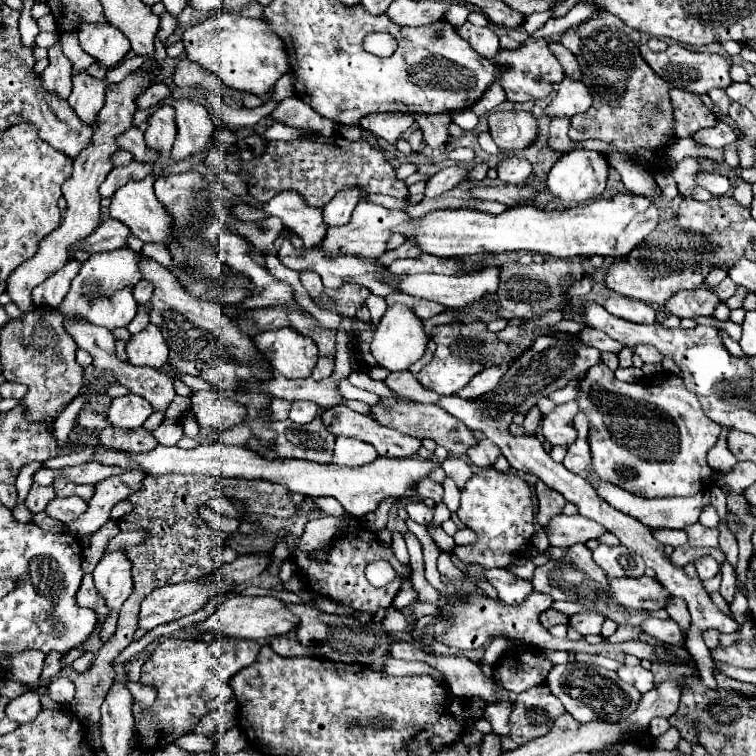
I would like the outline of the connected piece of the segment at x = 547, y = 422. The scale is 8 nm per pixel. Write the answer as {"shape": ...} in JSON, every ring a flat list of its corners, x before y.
{"shape":[[568,402,568,404,562,404,562,406,556,406,550,414,544,416,542,424,540,424,540,430,542,430,542,436,552,444,560,444,560,446,570,446,578,432,574,426,570,426,574,422,574,416,578,414,578,404,576,402]]}

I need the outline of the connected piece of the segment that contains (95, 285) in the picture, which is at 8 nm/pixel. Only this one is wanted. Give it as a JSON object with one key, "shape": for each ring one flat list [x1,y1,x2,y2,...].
{"shape":[[122,246,112,252,92,254,86,262,82,262,78,276,72,280,72,288,66,300,62,302,60,312,64,316,80,316,92,324,98,324,110,330,124,328,136,316,138,304,134,304,132,290,144,278,140,270,142,258,144,258,142,252,134,252,128,246]]}

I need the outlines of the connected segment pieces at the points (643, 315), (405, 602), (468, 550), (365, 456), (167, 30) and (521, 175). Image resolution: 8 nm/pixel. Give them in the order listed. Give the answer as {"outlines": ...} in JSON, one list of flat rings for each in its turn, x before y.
{"outlines":[[[612,296,606,300,604,308,622,318,622,320,630,320,636,324,654,324,656,322,656,312,650,304,644,304,640,300,630,300,630,298,622,298,622,296]],[[402,576,402,588,400,588,398,596,394,598,394,604,392,604,392,606,396,606,396,608,406,608,406,606,414,604,416,600,418,600,418,592,414,590,410,578,408,578,408,576]],[[482,468,476,472,462,490,462,504,458,518,466,528,476,532,476,542,468,546,456,546,454,554,464,564,480,564,484,568,508,568,518,562,520,554,532,546,534,536,534,506,530,486,514,472,498,472,494,468]],[[336,438,334,446,334,464,342,466,364,466,378,458,378,452,372,444,366,444,362,440,354,438]],[[158,2,158,4,154,4,152,6,152,14,156,14,158,18,160,18,160,30,158,30,158,38,160,38,160,42,166,42,168,40,168,36,176,30,176,26,178,26,178,18,176,16,172,16,166,8,164,8,164,4,162,2]],[[506,156,500,164,498,164,498,178,506,184,514,184,514,186,524,186,526,178,532,172,532,164,528,160,516,158,516,156]]]}

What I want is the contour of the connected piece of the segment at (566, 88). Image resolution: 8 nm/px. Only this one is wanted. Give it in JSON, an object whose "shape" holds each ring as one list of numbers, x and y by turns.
{"shape":[[564,76,558,92,554,94,552,104,546,108,546,114,550,118,556,118,556,116,570,118,574,114,586,112,590,106,592,106,592,94,590,94,588,86,580,80,572,80,572,78]]}

